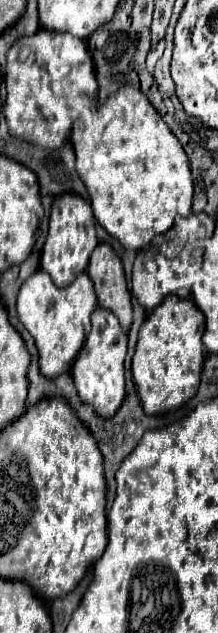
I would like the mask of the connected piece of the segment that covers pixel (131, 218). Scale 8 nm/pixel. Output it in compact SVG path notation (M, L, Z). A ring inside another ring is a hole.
M121 86L121 90L93 112L89 122L75 122L71 142L77 156L77 172L89 192L93 216L123 244L123 248L141 250L155 236L167 232L173 226L175 216L191 214L193 180L187 154L139 88Z

